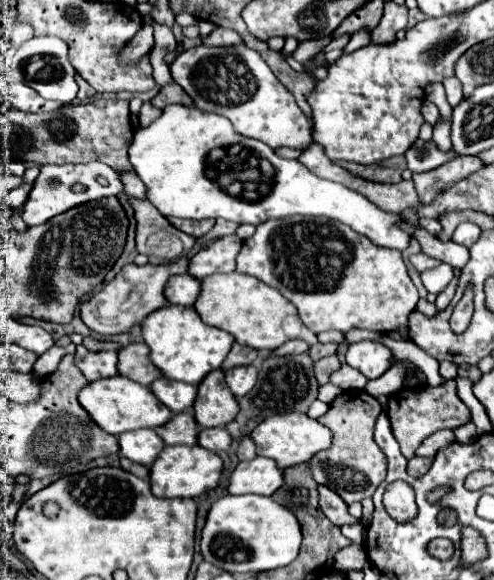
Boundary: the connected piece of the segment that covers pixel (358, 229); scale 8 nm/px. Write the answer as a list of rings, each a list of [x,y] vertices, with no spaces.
[[[167,105],[163,115],[149,127],[135,129],[135,137],[129,145],[129,161],[141,181],[147,187],[147,201],[153,203],[165,217],[181,219],[229,219],[235,223],[261,225],[267,219],[281,219],[289,215],[323,215],[343,221],[355,233],[369,237],[375,245],[405,249],[409,245],[409,235],[397,227],[401,215],[385,213],[369,203],[359,193],[347,189],[341,183],[333,183],[313,175],[305,165],[295,159],[281,159],[275,151],[255,139],[245,139],[237,135],[225,117],[203,113],[195,105]]]

